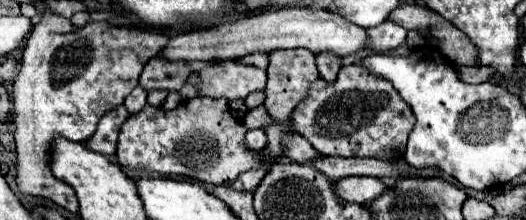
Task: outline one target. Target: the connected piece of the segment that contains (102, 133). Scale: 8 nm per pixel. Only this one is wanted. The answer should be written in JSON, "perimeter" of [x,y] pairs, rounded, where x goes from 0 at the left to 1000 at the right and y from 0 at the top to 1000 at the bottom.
{"perimeter":[[[236,482],[213,491],[213,509],[190,536],[179,618],[167,627],[167,645],[160,645],[163,673],[186,700],[198,700],[198,709],[213,709],[221,691],[221,636],[224,636],[228,573],[240,536],[243,536],[243,500]]]}

